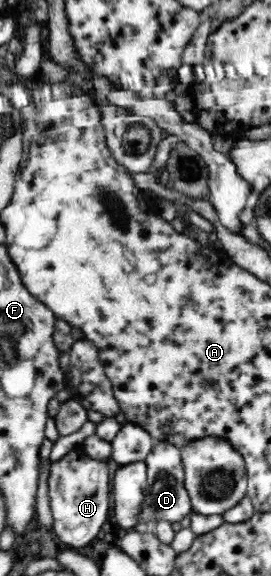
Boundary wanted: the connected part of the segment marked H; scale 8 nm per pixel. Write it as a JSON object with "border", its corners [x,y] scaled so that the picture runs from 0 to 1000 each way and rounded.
{"border":[[[277,774],[232,795],[188,806],[181,819],[181,866],[196,887],[203,927],[225,941],[277,948],[321,948],[343,941],[410,889],[410,830],[402,809],[376,799],[347,799],[321,790],[306,774]]]}

